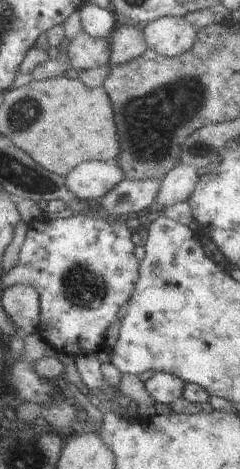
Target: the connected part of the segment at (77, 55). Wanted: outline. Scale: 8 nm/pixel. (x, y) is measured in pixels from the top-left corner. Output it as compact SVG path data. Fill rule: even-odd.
M84 32L76 35L67 46L71 69L78 72L110 65L112 45L110 38L93 38Z

